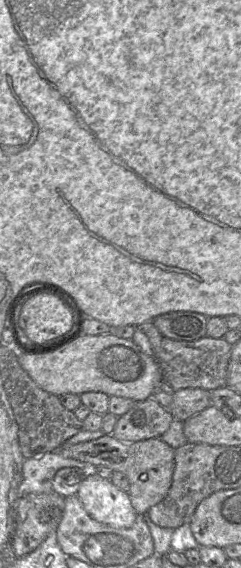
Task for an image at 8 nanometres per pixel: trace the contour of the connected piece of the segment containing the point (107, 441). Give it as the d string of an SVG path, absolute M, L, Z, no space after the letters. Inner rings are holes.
M112 434L76 444L63 444L57 451L64 456L92 465L104 465L112 471L124 473L129 480L128 494L138 515L144 515L167 494L174 470L175 449L159 437L137 442L122 442Z

